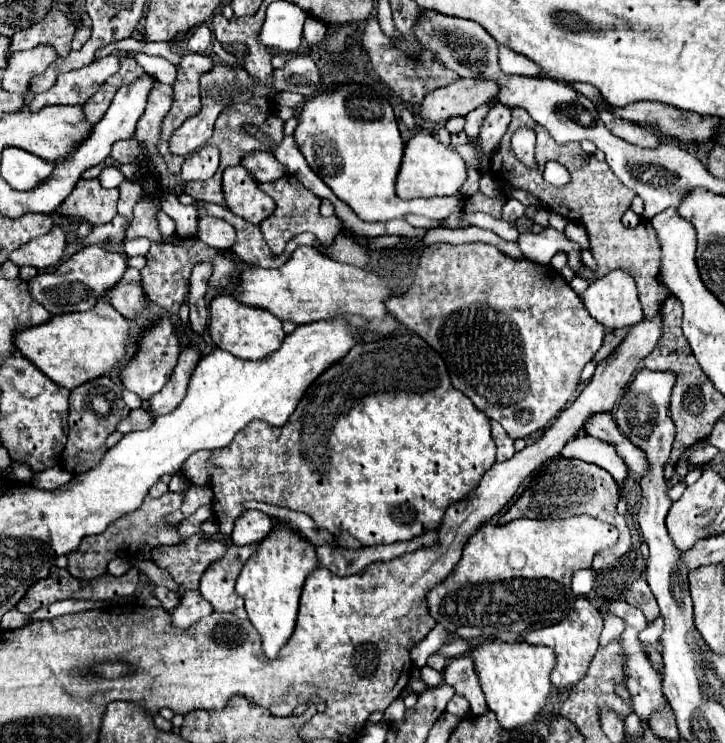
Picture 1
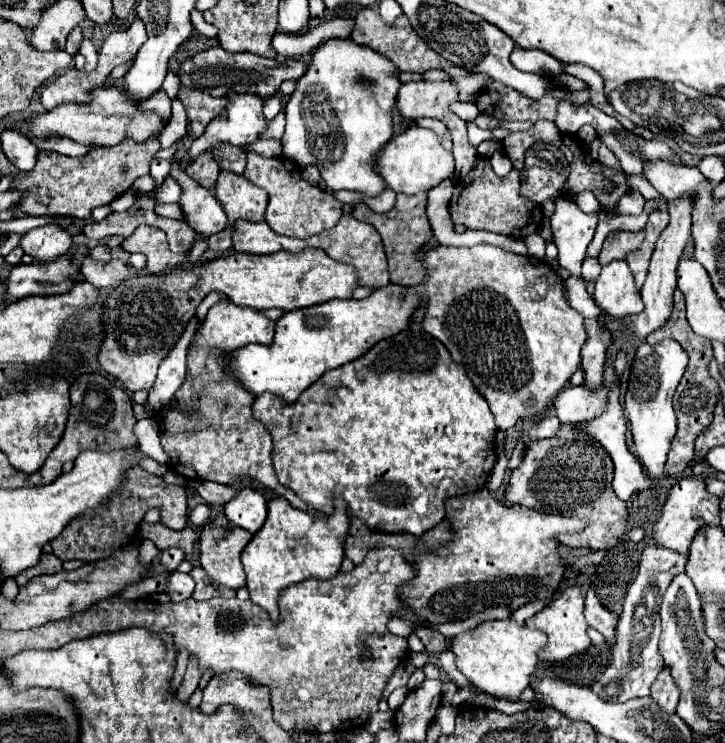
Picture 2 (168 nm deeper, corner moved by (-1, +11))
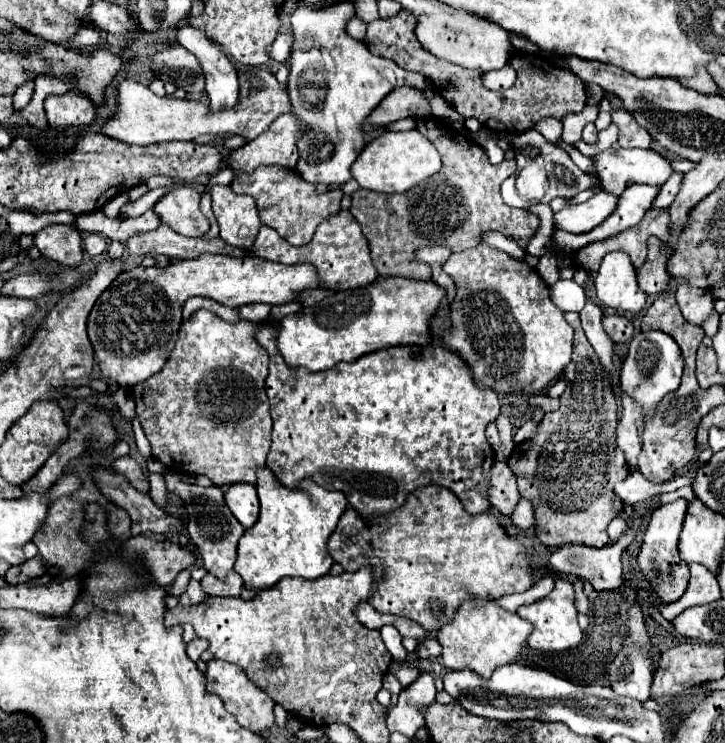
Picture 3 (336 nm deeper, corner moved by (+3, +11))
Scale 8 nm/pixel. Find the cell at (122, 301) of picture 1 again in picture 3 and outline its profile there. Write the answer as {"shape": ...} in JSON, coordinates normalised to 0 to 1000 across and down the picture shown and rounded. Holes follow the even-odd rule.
{"shape":[[[72,303],[61,306],[55,314],[47,316],[47,330],[55,341],[72,351],[86,357],[110,357],[113,354],[113,319],[105,306],[97,303]]]}

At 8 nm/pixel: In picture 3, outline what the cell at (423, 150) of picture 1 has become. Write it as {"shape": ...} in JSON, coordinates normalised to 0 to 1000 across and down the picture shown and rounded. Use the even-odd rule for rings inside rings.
{"shape":[[[574,174],[557,179],[527,179],[516,190],[510,190],[494,214],[486,222],[486,238],[497,246],[497,252],[524,260],[557,260],[574,246],[596,238],[610,225],[607,209],[601,198]]]}

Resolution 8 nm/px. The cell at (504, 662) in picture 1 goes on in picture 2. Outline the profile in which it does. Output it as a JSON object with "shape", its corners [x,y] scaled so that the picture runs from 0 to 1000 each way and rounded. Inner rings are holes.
{"shape":[[[709,833],[668,836],[657,847],[634,852],[623,860],[629,898],[662,930],[698,943],[714,943],[720,930],[731,925],[731,914],[742,895],[742,876],[750,873],[750,868],[753,855],[748,849],[714,841]]]}

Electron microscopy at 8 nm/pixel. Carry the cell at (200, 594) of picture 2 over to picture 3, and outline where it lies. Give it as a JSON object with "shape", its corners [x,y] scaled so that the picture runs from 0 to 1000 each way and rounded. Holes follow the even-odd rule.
{"shape":[[[326,769],[314,771],[309,779],[292,777],[290,771],[284,771],[279,779],[279,793],[287,801],[298,801],[298,803],[331,803],[334,787],[337,787],[337,782]]]}

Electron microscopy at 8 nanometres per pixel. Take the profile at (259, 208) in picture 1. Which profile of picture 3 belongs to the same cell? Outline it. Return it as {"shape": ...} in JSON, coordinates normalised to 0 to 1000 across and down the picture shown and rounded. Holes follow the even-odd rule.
{"shape":[[[298,249],[292,254],[292,284],[303,303],[303,319],[345,338],[361,303],[348,265],[326,262],[317,249]]]}

